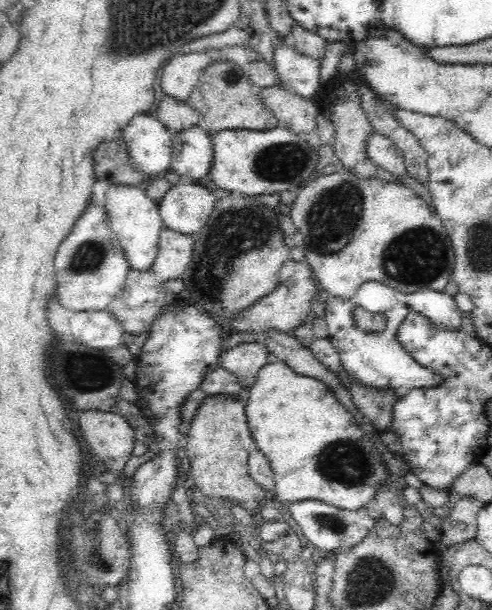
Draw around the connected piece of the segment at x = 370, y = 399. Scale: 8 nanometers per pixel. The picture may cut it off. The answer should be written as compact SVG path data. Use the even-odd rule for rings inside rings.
M341 368L341 372L343 376L340 376L339 379L342 385L350 391L355 407L371 420L380 434L390 432L393 406L398 399L394 389L366 387L362 383L358 383L352 375L344 374L343 368Z

